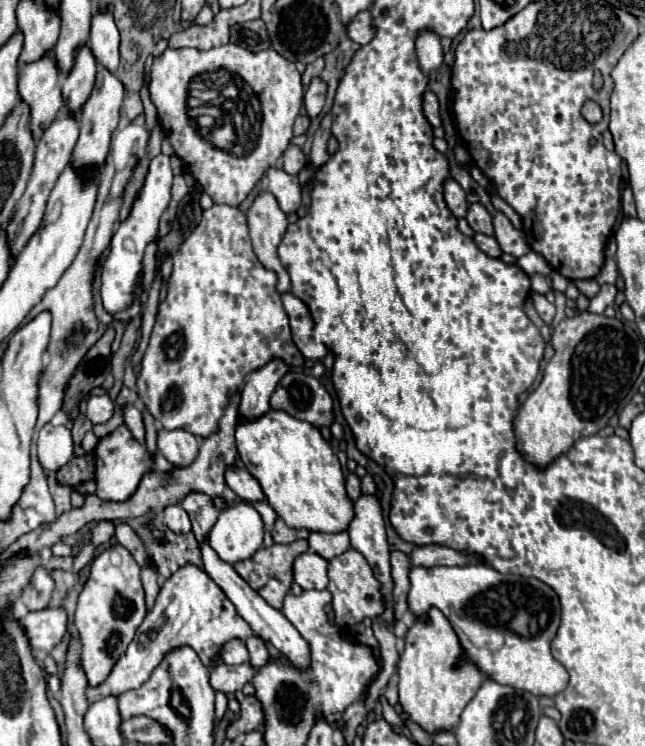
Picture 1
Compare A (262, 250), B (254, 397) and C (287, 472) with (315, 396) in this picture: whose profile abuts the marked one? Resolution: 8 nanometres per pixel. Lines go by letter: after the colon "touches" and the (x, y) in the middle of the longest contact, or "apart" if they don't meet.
A: apart
B: touches (275, 388)
C: touches (295, 417)

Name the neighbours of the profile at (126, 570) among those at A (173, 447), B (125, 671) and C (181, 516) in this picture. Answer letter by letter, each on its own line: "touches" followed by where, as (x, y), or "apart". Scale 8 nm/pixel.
A: apart
B: touches (121, 654)
C: apart

